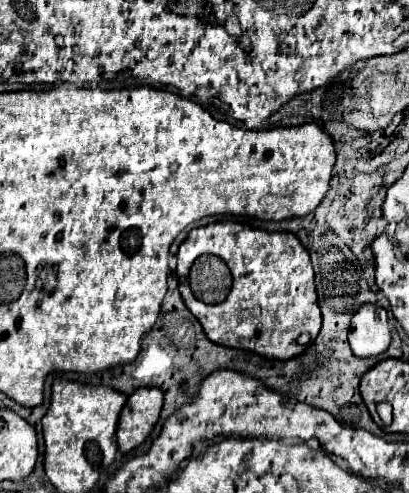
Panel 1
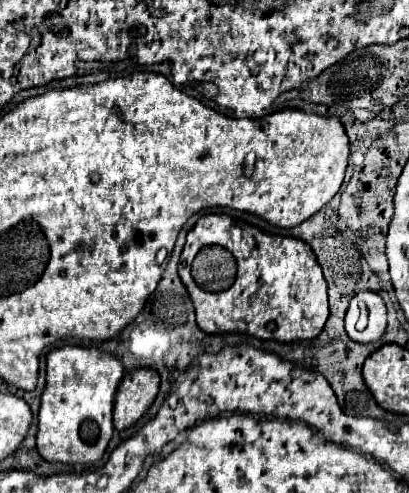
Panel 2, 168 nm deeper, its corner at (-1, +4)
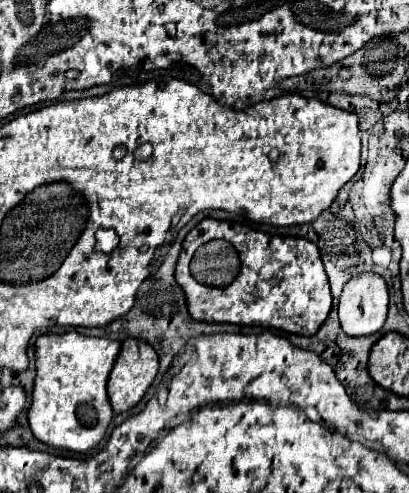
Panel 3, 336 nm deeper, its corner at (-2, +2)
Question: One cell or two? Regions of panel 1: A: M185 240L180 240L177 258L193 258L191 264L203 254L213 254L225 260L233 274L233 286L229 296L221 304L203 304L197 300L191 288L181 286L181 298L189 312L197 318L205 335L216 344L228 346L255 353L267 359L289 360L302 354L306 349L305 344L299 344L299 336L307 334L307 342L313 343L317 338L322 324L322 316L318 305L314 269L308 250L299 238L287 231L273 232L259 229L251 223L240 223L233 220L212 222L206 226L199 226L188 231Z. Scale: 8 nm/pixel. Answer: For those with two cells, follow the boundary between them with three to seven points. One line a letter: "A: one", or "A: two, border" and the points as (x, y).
A: one

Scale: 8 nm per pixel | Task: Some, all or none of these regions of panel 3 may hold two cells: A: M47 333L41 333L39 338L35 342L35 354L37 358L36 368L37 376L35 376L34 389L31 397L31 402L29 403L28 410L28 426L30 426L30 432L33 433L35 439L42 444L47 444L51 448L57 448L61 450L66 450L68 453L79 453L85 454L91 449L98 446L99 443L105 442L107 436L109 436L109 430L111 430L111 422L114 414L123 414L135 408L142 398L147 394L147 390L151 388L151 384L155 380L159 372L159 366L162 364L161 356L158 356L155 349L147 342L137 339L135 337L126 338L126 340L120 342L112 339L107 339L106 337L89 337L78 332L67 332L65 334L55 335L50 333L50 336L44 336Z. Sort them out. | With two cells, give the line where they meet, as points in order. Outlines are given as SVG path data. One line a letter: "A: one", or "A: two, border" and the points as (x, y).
A: two, border (121, 342), (120, 350), (110, 369), (106, 384), (109, 403), (114, 413)

